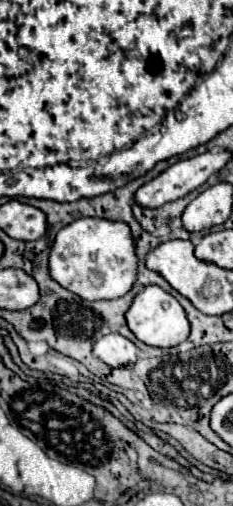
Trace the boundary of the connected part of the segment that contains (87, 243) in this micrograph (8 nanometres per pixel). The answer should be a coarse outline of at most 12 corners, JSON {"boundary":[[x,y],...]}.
{"boundary":[[125,221],[65,225],[51,277],[87,299],[123,297],[137,281]]}

